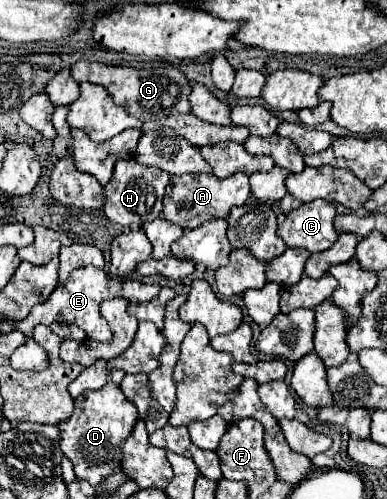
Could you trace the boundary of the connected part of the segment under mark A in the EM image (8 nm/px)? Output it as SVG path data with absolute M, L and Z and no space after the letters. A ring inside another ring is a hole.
M189 173L189 175L179 175L171 177L169 185L165 189L163 197L163 217L169 219L171 223L177 223L183 229L193 229L207 219L213 217L227 217L231 207L243 205L251 193L249 179L245 173L235 173L227 179L219 179L215 175L201 175L201 173Z

